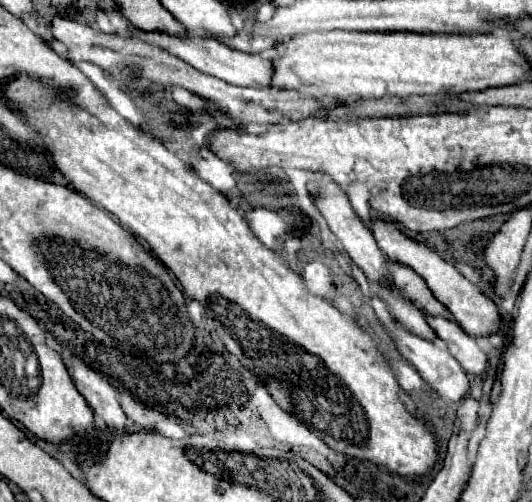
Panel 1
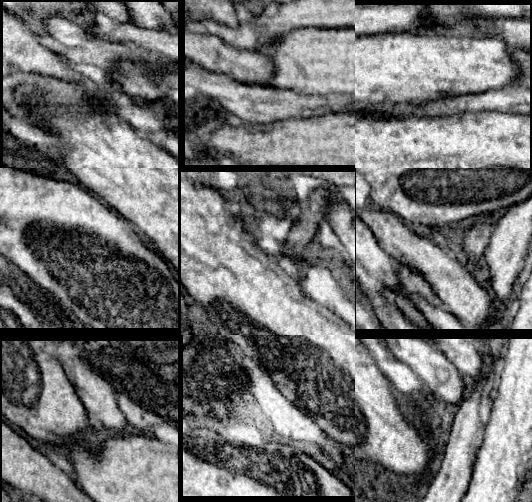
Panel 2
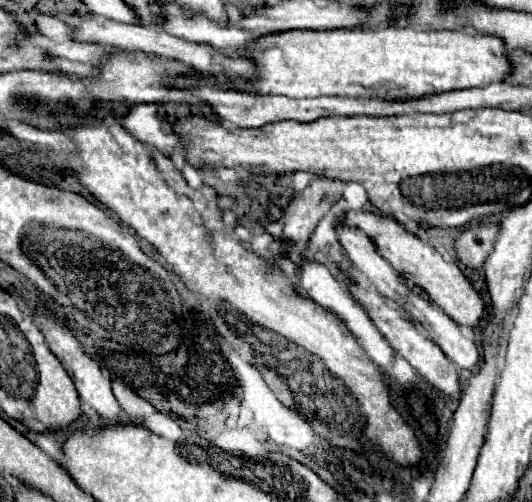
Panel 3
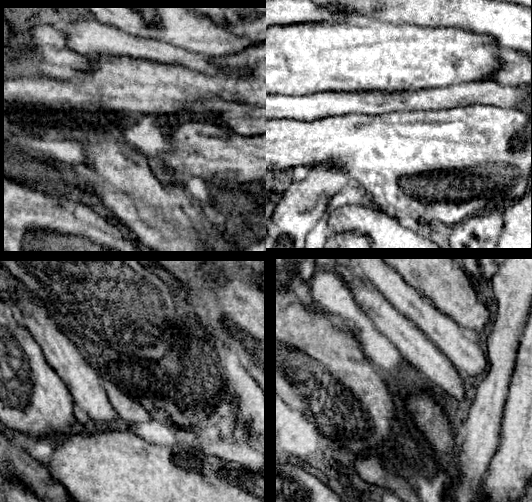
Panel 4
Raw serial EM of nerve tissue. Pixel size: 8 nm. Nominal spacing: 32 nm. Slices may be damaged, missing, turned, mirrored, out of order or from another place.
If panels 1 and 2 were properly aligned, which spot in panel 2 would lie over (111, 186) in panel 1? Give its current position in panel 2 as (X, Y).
(111, 179)

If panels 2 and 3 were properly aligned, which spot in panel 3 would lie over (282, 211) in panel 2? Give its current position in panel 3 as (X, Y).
(279, 207)

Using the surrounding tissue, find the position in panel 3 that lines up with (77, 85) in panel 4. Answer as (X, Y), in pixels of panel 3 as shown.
(74, 77)

